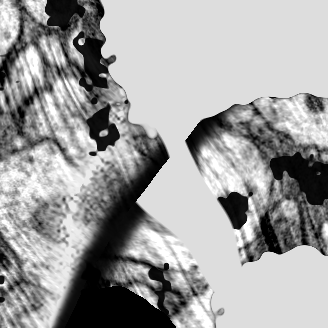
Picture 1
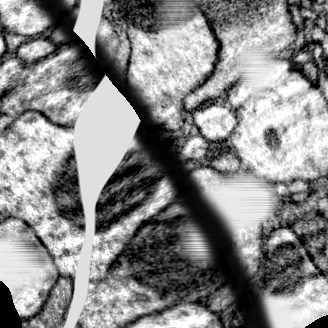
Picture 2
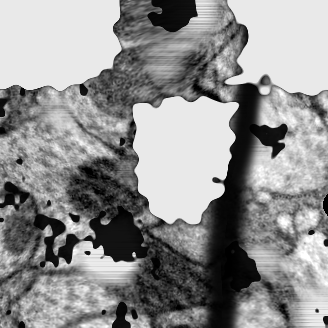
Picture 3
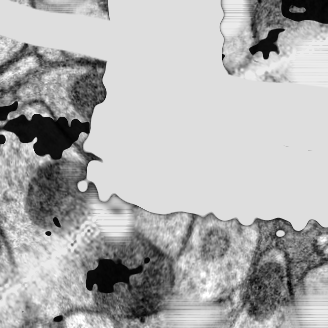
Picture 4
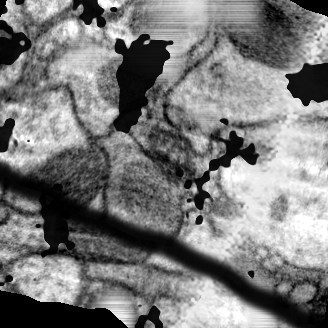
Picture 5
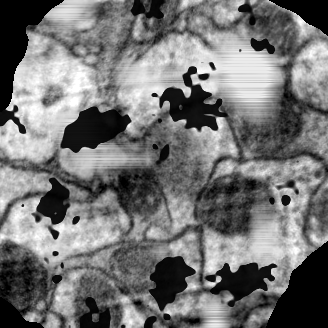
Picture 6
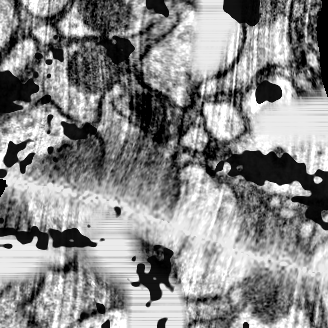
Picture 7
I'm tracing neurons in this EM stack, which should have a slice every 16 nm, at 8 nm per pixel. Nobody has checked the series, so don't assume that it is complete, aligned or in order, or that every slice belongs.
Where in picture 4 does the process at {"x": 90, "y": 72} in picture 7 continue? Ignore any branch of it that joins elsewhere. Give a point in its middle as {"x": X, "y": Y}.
{"x": 81, "y": 98}

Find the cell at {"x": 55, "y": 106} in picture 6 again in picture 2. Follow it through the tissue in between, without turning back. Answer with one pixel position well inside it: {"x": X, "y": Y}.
{"x": 280, "y": 129}

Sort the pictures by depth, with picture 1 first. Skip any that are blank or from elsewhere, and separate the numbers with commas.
1, 6, 3, 5, 7, 4, 2

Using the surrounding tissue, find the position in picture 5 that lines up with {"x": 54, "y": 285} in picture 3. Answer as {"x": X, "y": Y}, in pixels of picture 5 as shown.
{"x": 22, "y": 224}

